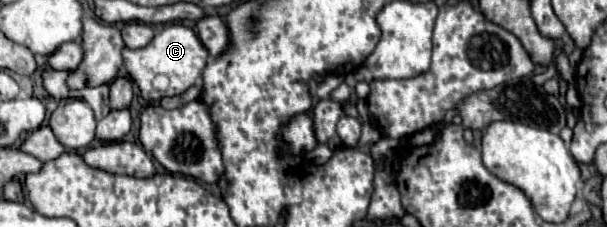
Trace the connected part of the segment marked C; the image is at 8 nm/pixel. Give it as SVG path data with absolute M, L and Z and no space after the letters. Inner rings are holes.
M170 24L162 32L158 32L146 48L140 48L140 50L124 48L122 58L124 58L124 66L128 70L128 76L138 84L142 98L148 100L148 102L158 102L164 96L184 94L190 86L194 86L194 82L202 76L208 52L200 44L194 28L188 28L188 26L182 26L182 24ZM160 74L166 76L168 82L170 82L168 88L162 90L162 92L152 86L154 78L160 76Z

